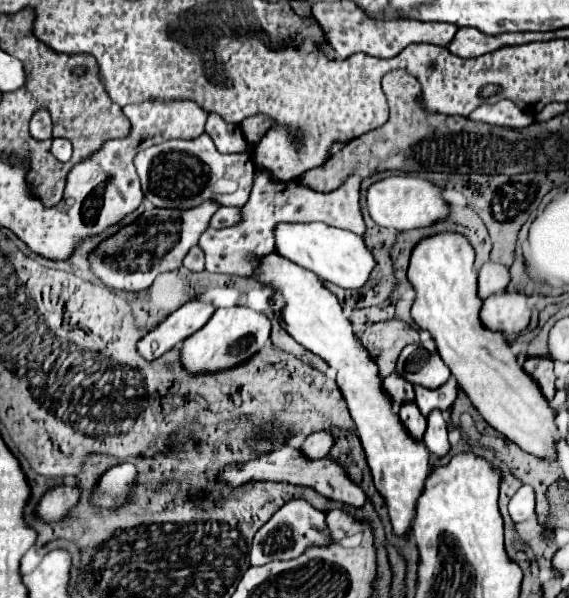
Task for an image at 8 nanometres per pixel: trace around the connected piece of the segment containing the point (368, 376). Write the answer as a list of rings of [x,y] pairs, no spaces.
[[[277,253],[267,255],[261,263],[263,265],[255,279],[275,289],[271,307],[277,315],[281,315],[281,327],[297,343],[319,355],[323,361],[329,363],[331,369],[337,371],[337,385],[343,391],[343,397],[355,421],[357,435],[365,449],[375,487],[387,501],[393,531],[397,535],[405,535],[413,525],[415,503],[429,475],[429,451],[425,443],[419,439],[411,439],[403,423],[399,423],[399,415],[393,413],[391,397],[387,395],[387,391],[383,389],[383,381],[379,379],[379,367],[375,367],[375,361],[371,359],[371,355],[367,355],[363,343],[353,335],[353,327],[343,317],[337,297],[323,287],[317,275]]]

